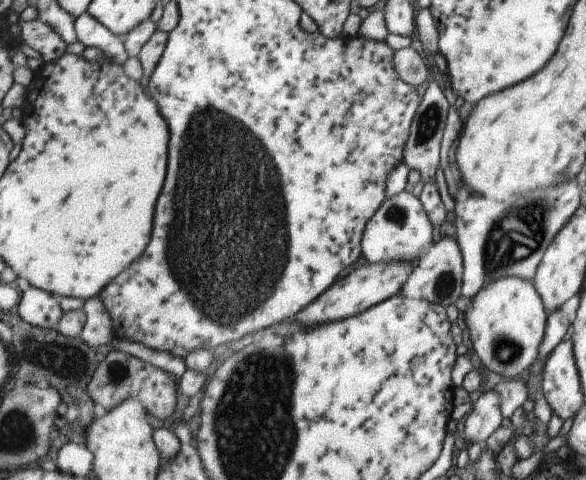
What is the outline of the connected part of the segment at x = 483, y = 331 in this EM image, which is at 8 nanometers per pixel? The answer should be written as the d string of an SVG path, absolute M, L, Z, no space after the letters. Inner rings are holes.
M507 276L489 282L483 292L473 298L464 320L479 365L495 379L518 379L525 370L530 372L539 358L549 315L534 281Z

